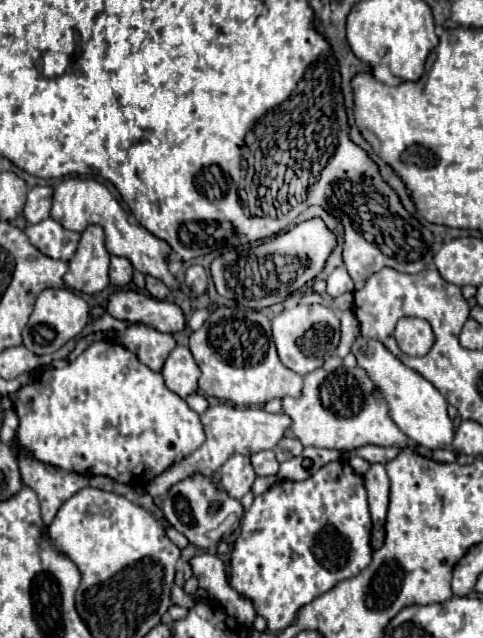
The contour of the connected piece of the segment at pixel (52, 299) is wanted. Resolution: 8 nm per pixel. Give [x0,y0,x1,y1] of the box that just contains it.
[22,289,88,355]

